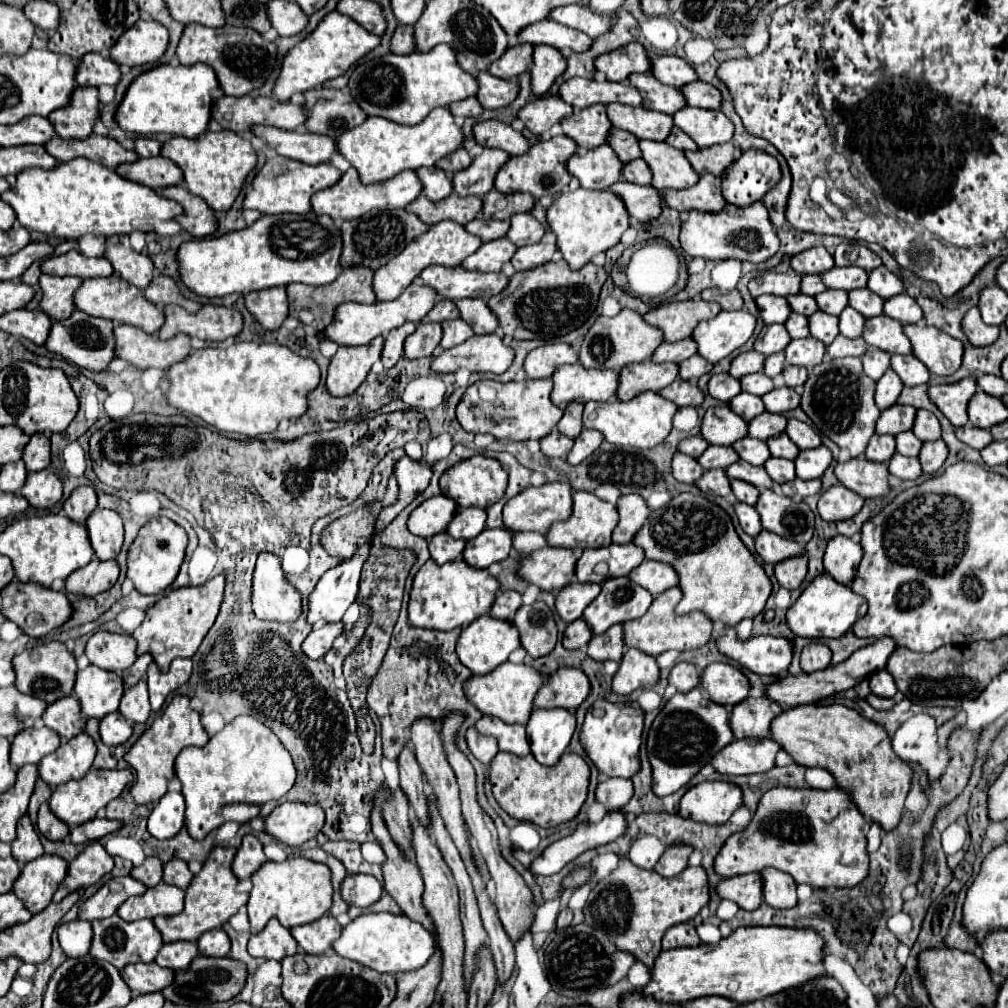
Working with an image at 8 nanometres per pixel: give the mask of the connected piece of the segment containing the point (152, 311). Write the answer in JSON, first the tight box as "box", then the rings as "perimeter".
{"box":[75,274,163,334],"perimeter":[[[113,274],[111,278],[91,278],[85,280],[83,286],[79,288],[79,294],[75,294],[75,306],[81,312],[87,312],[89,316],[99,316],[99,318],[109,318],[119,324],[131,324],[137,328],[143,328],[145,332],[155,334],[163,326],[163,308],[147,302],[143,292],[127,282],[123,282],[121,276]]]}

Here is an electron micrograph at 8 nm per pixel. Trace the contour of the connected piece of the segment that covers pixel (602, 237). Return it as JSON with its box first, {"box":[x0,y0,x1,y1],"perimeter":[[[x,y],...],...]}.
{"box":[547,190,629,270],"perimeter":[[[585,190],[563,192],[547,210],[547,222],[557,234],[557,246],[571,270],[579,270],[591,262],[595,254],[607,252],[619,244],[621,234],[629,228],[629,212],[625,202],[611,190]]]}

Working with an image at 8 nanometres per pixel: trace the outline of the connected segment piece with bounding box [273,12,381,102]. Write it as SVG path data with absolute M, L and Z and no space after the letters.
M329 12L323 22L317 26L313 34L309 34L303 42L299 42L289 54L283 58L281 74L275 84L275 98L281 102L287 102L295 92L307 92L317 86L321 86L327 80L333 80L341 74L345 74L357 60L367 56L371 50L379 46L381 38L367 32L363 26L359 26L355 20L351 20L345 14Z

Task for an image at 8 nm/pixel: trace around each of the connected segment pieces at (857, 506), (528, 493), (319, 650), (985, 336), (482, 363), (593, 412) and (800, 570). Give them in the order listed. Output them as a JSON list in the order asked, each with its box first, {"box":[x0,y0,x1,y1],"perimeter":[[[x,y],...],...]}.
[{"box":[817,486,863,522],"perimeter":[[[833,486],[827,492],[821,494],[817,510],[819,516],[825,522],[837,522],[837,520],[849,520],[863,508],[863,498],[857,494],[851,494],[845,486]]]},{"box":[503,482,573,534],"perimeter":[[[547,482],[543,486],[525,488],[521,494],[511,498],[503,508],[503,524],[509,532],[539,532],[547,534],[549,526],[557,520],[567,520],[573,506],[573,490],[567,482]]]},{"box":[303,622,343,660],"perimeter":[[[343,622],[313,628],[303,642],[303,652],[309,654],[309,658],[319,660],[331,650],[335,638],[339,638],[341,634],[343,634]]]},{"box":[963,308,999,346],"perimeter":[[[971,308],[963,318],[963,332],[969,338],[973,346],[989,346],[999,338],[997,326],[987,326],[981,320],[981,314],[977,308]]]},{"box":[431,334,513,374],"perimeter":[[[497,334],[471,336],[465,344],[445,350],[435,358],[431,370],[437,374],[451,374],[459,368],[469,368],[471,372],[503,374],[513,364],[513,358],[513,348],[505,346]]]},{"box":[583,392,679,450],"perimeter":[[[643,392],[637,398],[629,400],[629,402],[621,402],[621,400],[609,400],[609,402],[587,402],[585,404],[585,412],[583,412],[583,426],[585,428],[595,428],[599,430],[607,442],[617,444],[617,446],[633,446],[639,450],[647,450],[647,448],[655,448],[657,444],[661,444],[669,432],[671,432],[671,422],[673,416],[679,408],[663,398],[657,392]]]},{"box":[775,556,807,590],"perimeter":[[[807,556],[789,558],[775,566],[775,578],[781,584],[781,588],[795,590],[803,584],[805,576],[807,576]]]}]

